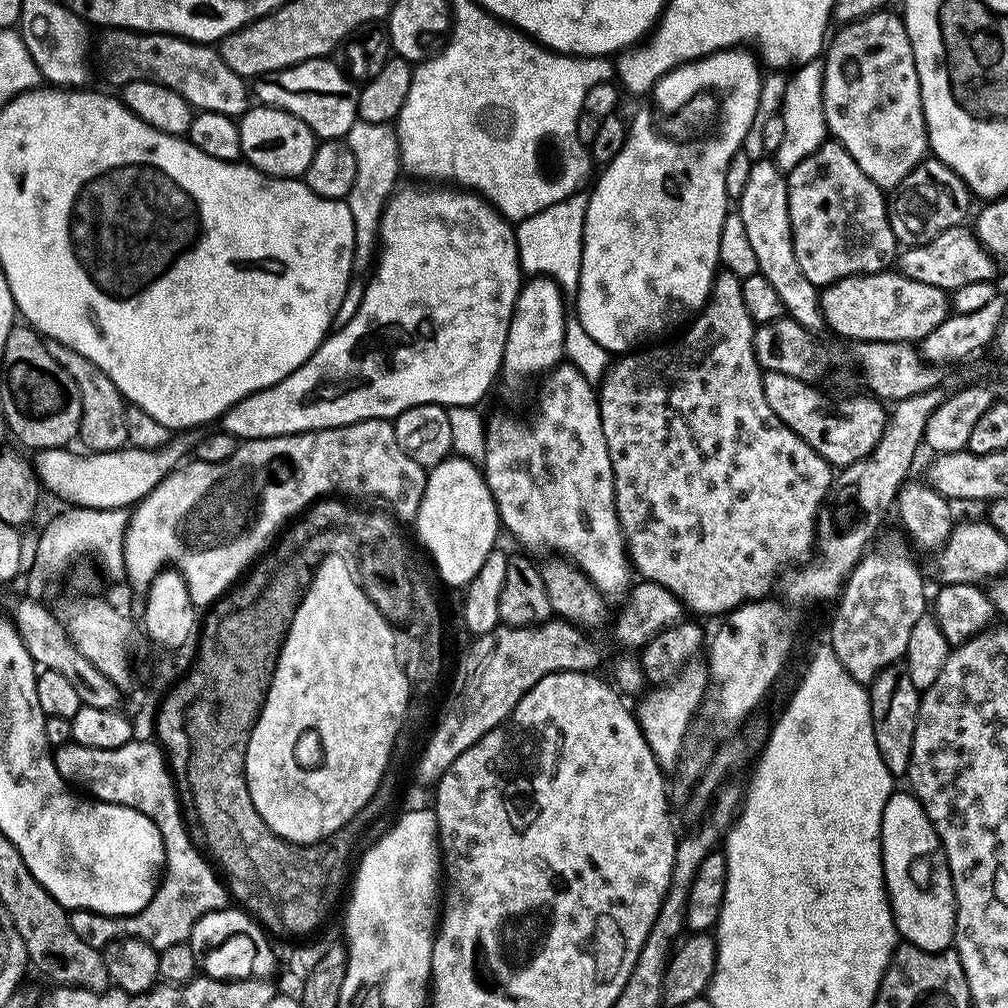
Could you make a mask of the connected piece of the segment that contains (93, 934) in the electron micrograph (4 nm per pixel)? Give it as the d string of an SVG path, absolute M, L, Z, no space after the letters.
M133 738L129 744L117 748L91 748L69 742L54 752L56 769L63 780L73 785L81 784L85 788L83 791L97 801L121 804L146 814L146 818L150 818L158 826L164 843L162 879L156 885L154 898L150 898L150 902L138 915L97 916L79 910L71 913L70 926L74 926L78 938L90 942L90 946L95 948L103 949L113 940L121 938L144 940L157 950L183 944L192 933L192 927L194 922L198 922L198 918L202 918L207 912L229 907L230 904L230 893L225 881L206 859L205 853L192 844L189 825L184 825L184 816L180 813L177 785L174 783L169 761L160 744L151 742Z

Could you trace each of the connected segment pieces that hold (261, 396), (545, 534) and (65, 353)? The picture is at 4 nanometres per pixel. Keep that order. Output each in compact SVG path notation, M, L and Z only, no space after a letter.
M428 186L432 188L403 188L397 187L388 199L388 204L384 208L384 213L381 214L380 231L379 231L379 248L378 259L374 264L374 271L371 273L372 281L364 284L364 296L360 299L358 310L354 314L354 318L350 318L350 322L339 325L331 334L325 336L323 342L318 346L318 350L314 350L314 354L310 354L310 358L306 358L306 362L302 366L298 366L298 370L294 370L290 374L286 374L286 378L282 378L282 382L278 382L269 388L263 388L257 392L252 392L246 398L242 398L234 406L230 406L230 410L226 410L223 416L220 417L218 424L223 431L229 432L236 436L237 441L245 440L261 440L262 438L270 438L271 436L296 436L299 432L317 432L323 428L341 428L347 424L357 424L363 420L392 420L400 416L406 410L410 410L414 406L422 406L423 404L438 404L441 406L466 407L468 405L476 406L480 403L479 400L487 394L492 388L492 383L497 383L498 377L502 372L504 362L504 351L506 350L506 334L510 330L510 318L514 310L514 302L520 293L520 285L522 283L522 273L520 271L520 255L516 249L516 229L513 225L498 211L495 206L489 204L483 196L467 190L457 190L452 186Z
M567 362L557 364L539 384L532 424L523 424L512 416L496 416L486 424L482 471L496 503L503 531L509 532L525 548L521 548L525 553L548 552L544 554L555 554L572 561L601 596L623 597L633 583L634 569L624 547L624 535L616 513L614 474L606 434L602 434L597 389Z
M48 340L47 346L50 350L50 358L54 358L54 362L58 362L58 366L62 366L62 370L66 370L66 374L70 374L70 378L74 378L74 382L78 386L78 394L82 398L79 443L84 443L88 452L119 452L128 444L126 438L128 408L118 386L114 386L114 382L110 382L108 375L102 370L98 370L98 366L94 366L94 362L90 362L90 358L82 358L82 354L78 354L78 350L70 350L70 346L57 340Z

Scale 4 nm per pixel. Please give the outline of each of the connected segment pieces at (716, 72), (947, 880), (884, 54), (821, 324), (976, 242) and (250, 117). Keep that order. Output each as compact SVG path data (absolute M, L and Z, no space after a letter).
M743 47L724 48L721 52L711 52L699 60L690 60L678 66L673 72L667 72L658 83L652 87L646 102L640 111L631 117L628 124L628 137L618 154L608 164L603 165L600 177L596 180L592 192L587 193L588 205L584 219L584 253L580 267L580 287L574 293L576 299L575 319L579 320L582 330L598 342L609 354L627 354L637 346L656 342L659 336L667 334L671 328L680 323L691 321L696 313L708 303L712 286L718 275L720 264L720 239L725 218L730 215L730 197L726 194L726 170L730 166L730 158L735 152L741 151L747 131L754 120L755 111L759 106L759 92L762 90L762 64L751 51Z
M893 791L882 810L882 866L884 867L884 884L888 888L888 901L892 907L892 917L896 923L897 933L907 943L918 946L927 952L943 952L951 949L956 934L956 899L952 889L952 875L948 869L948 859L940 845L938 834L911 791Z
M881 10L858 22L837 27L836 37L834 32L822 56L822 102L829 137L843 146L850 158L858 162L862 174L882 190L898 187L902 178L906 178L906 174L910 174L910 170L914 170L930 152L914 50L903 19L888 11Z
M775 159L752 161L746 187L738 198L738 214L746 230L746 239L750 241L750 250L754 250L759 275L764 276L774 290L778 290L778 298L782 298L785 313L804 328L820 330L825 327L824 315L820 313L820 292L817 285L811 284L806 274L798 270L798 258L794 258L788 178L783 171L780 173L779 166L772 160Z
M971 227L951 228L938 238L925 244L905 247L898 256L898 268L914 282L926 282L926 286L938 286L945 290L965 288L974 282L983 284L995 281L998 265L989 252L980 245L980 239Z
M252 106L239 117L238 123L242 142L240 154L253 168L268 176L303 177L310 166L310 158L314 158L318 143L318 137L310 130L310 126L306 126L306 122L277 108Z

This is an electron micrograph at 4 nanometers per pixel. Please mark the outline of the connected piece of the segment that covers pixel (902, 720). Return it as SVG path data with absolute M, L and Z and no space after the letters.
M904 666L883 668L870 685L868 701L874 726L874 742L878 742L878 754L882 754L882 762L886 762L886 770L890 770L893 778L904 778L908 775L921 695L921 689L916 688L914 682L910 682L910 674Z

